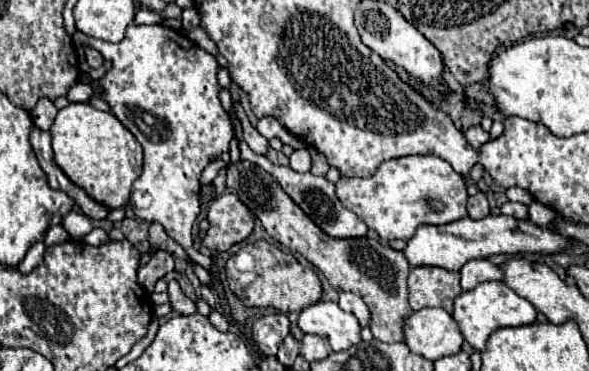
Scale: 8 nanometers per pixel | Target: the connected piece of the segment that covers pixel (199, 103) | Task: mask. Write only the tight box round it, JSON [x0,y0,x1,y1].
[80,25,232,270]

